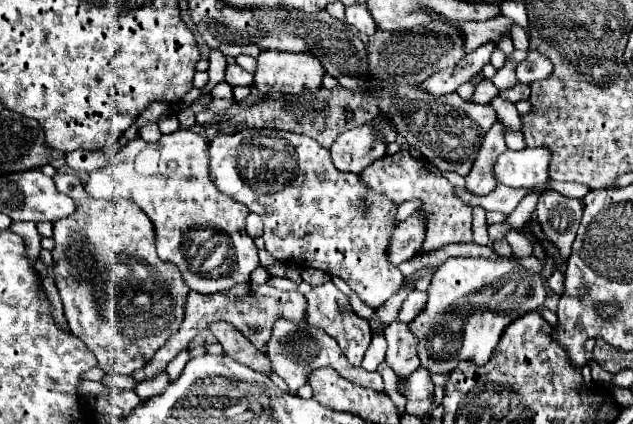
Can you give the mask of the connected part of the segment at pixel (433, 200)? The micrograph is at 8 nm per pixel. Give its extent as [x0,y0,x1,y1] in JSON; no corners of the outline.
[360,150,472,254]

